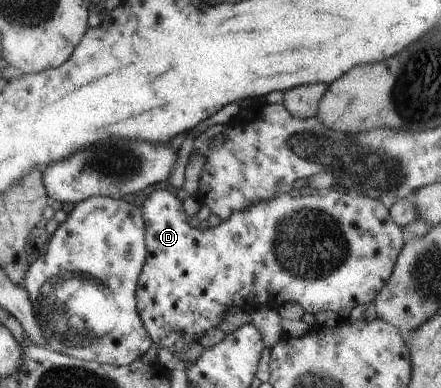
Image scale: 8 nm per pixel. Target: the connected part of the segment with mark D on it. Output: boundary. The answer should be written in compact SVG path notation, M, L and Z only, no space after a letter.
M333 188L325 195L298 195L290 197L282 194L271 200L260 200L249 205L246 209L241 209L231 213L227 220L221 220L217 227L199 229L191 228L185 223L185 213L182 209L182 196L175 196L169 191L153 191L147 198L143 197L141 206L146 244L146 255L143 261L141 272L139 273L136 289L136 311L143 323L143 328L160 349L167 349L171 353L185 349L187 345L196 341L196 338L207 329L216 327L223 318L223 315L230 308L241 308L246 312L251 312L260 306L278 309L286 302L297 303L304 312L315 314L320 311L332 311L336 314L342 309L353 309L359 304L373 302L375 295L387 284L387 279L391 276L396 258L403 248L405 237L401 229L391 220L388 210L383 207L379 199L359 196L355 193L347 193L343 189Z

